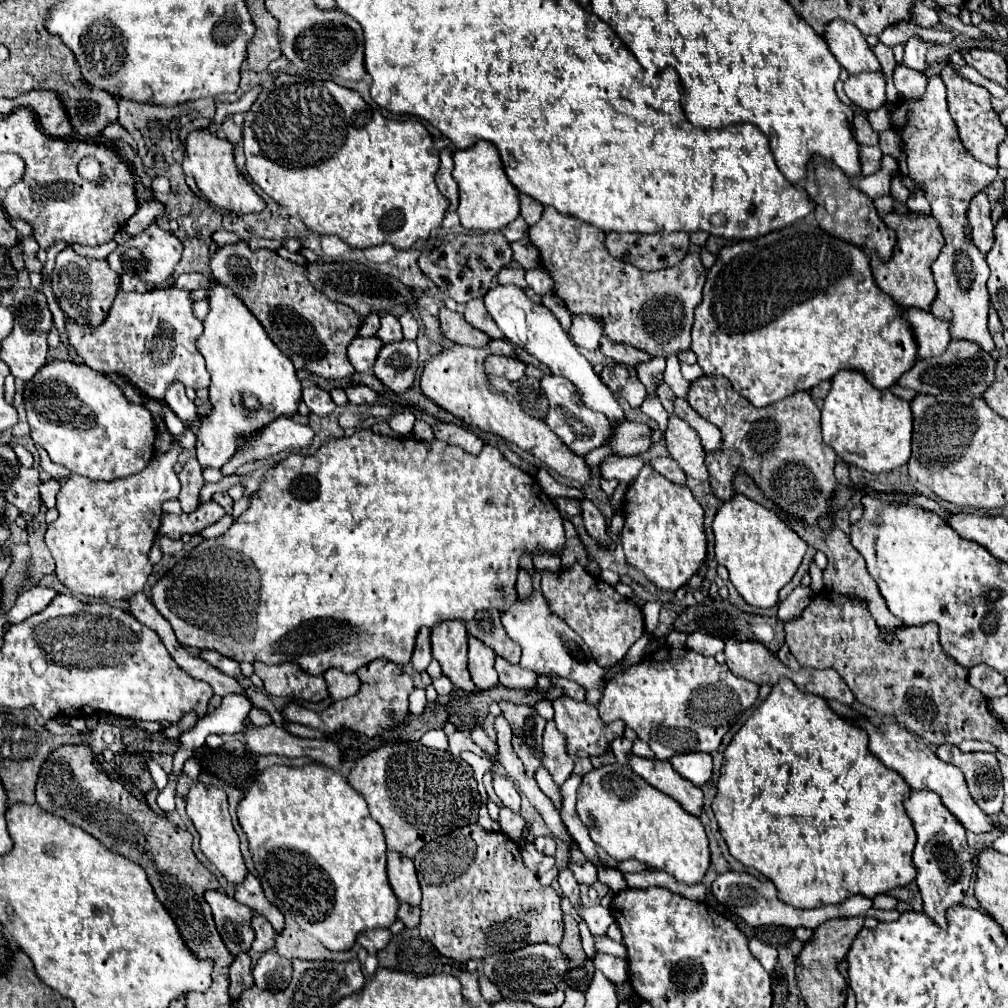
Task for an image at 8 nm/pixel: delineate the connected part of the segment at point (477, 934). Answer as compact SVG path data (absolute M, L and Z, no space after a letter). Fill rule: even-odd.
M466 824L446 836L428 842L414 856L414 866L422 888L422 920L418 930L420 936L424 940L430 940L442 956L452 958L456 962L468 962L470 958L486 958L500 952L512 952L516 948L538 942L560 944L560 896L552 886L540 886L538 876L524 866L520 846L508 840L508 836L504 836L502 832L486 832L478 824Z

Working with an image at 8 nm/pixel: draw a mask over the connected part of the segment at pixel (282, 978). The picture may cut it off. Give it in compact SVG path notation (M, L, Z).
M268 950L258 958L252 974L258 988L284 990L292 980L292 962L276 954L276 950Z

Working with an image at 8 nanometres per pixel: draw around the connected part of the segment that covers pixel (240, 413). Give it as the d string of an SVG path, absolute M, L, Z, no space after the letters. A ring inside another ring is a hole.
M216 282L208 292L210 312L206 300L198 300L194 304L194 314L200 320L206 318L204 332L196 340L196 346L206 358L206 366L212 376L212 412L204 416L196 432L196 456L202 466L222 468L236 454L236 440L256 436L272 420L280 416L290 418L298 412L302 386L292 360L276 348L262 324L252 316L252 312L248 312L248 308L244 308L244 304L240 304L240 298L236 298L230 288Z

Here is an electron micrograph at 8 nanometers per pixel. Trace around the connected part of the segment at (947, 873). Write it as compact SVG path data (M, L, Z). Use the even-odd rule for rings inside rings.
M910 790L908 800L904 800L904 808L914 822L918 840L912 854L912 864L916 868L916 882L922 894L924 908L922 912L932 918L940 928L946 926L946 912L952 906L962 904L962 898L970 886L970 878L974 872L972 856L968 852L966 830L960 820L942 804L940 796L932 790Z

